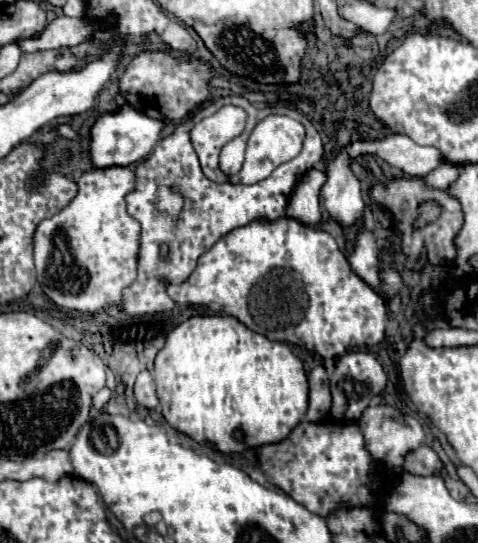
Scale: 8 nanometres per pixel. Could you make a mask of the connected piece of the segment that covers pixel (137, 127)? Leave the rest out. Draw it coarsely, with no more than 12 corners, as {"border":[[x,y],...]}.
{"border":[[130,105],[92,127],[96,167],[146,159],[164,123]]}

